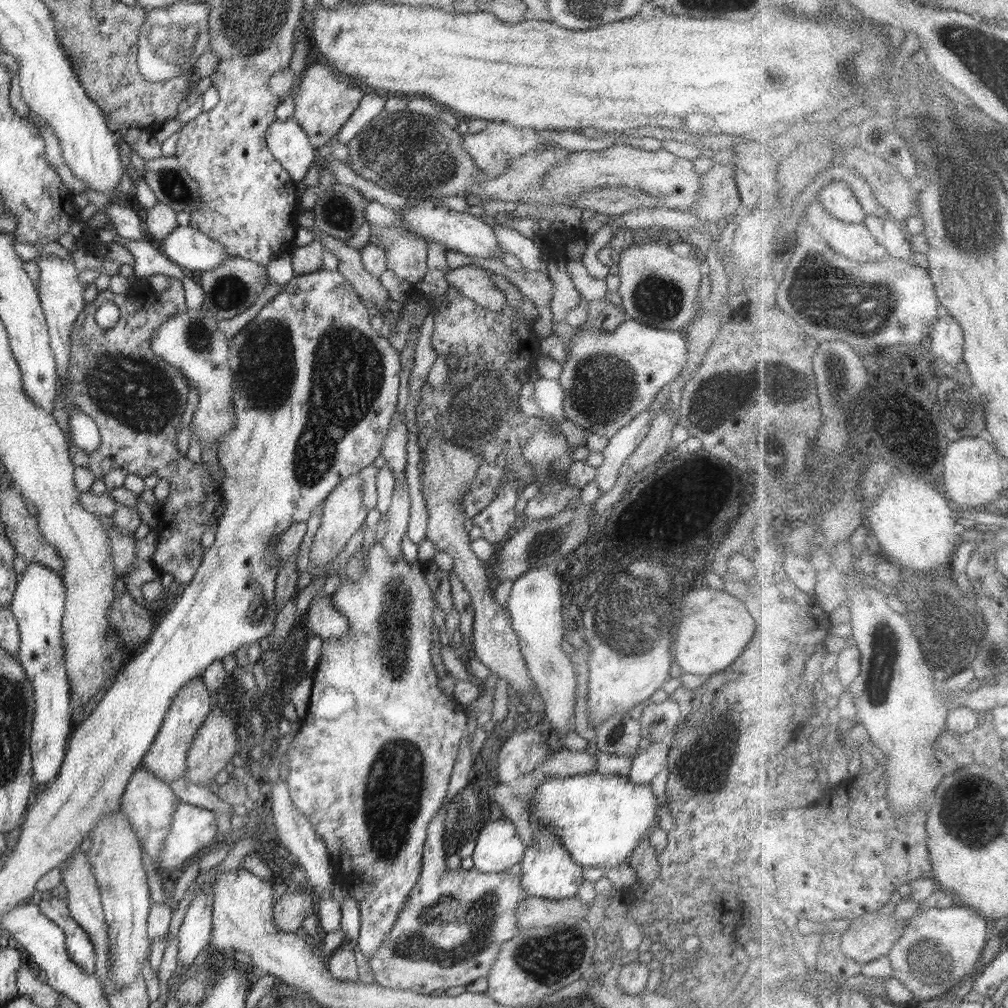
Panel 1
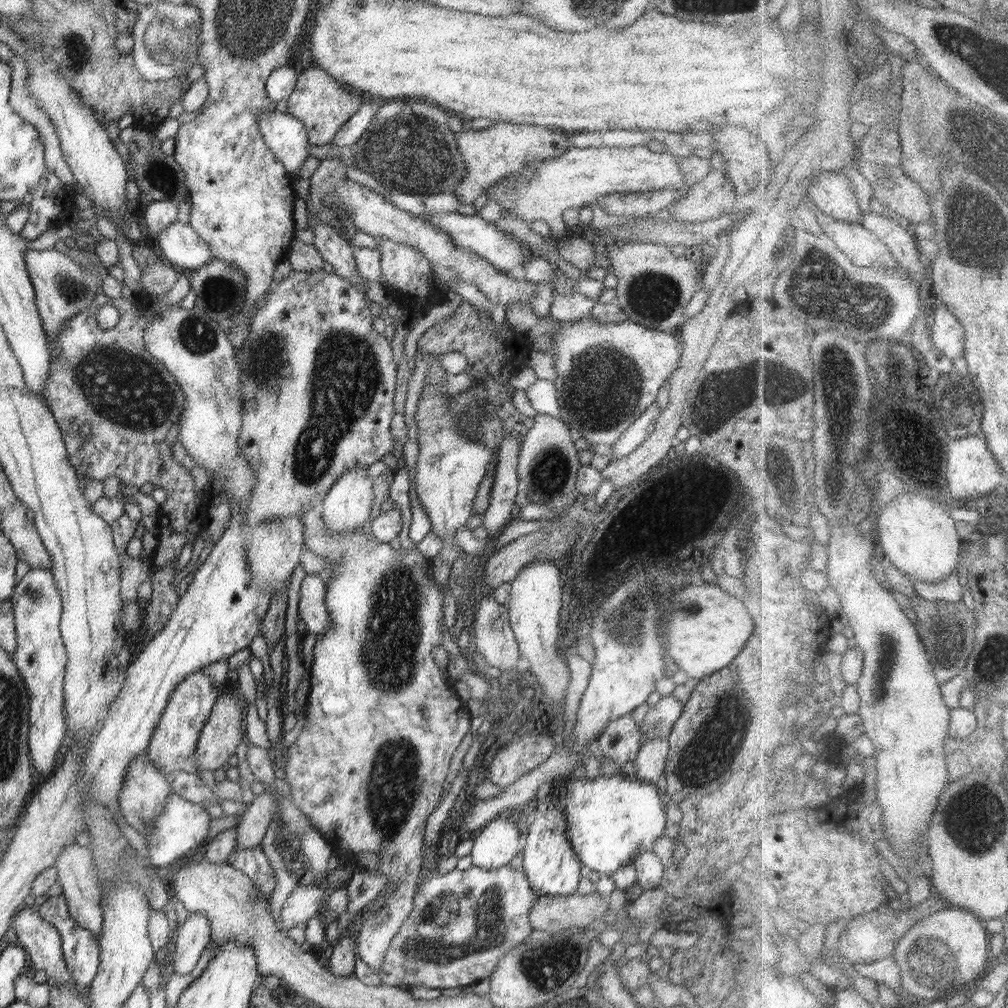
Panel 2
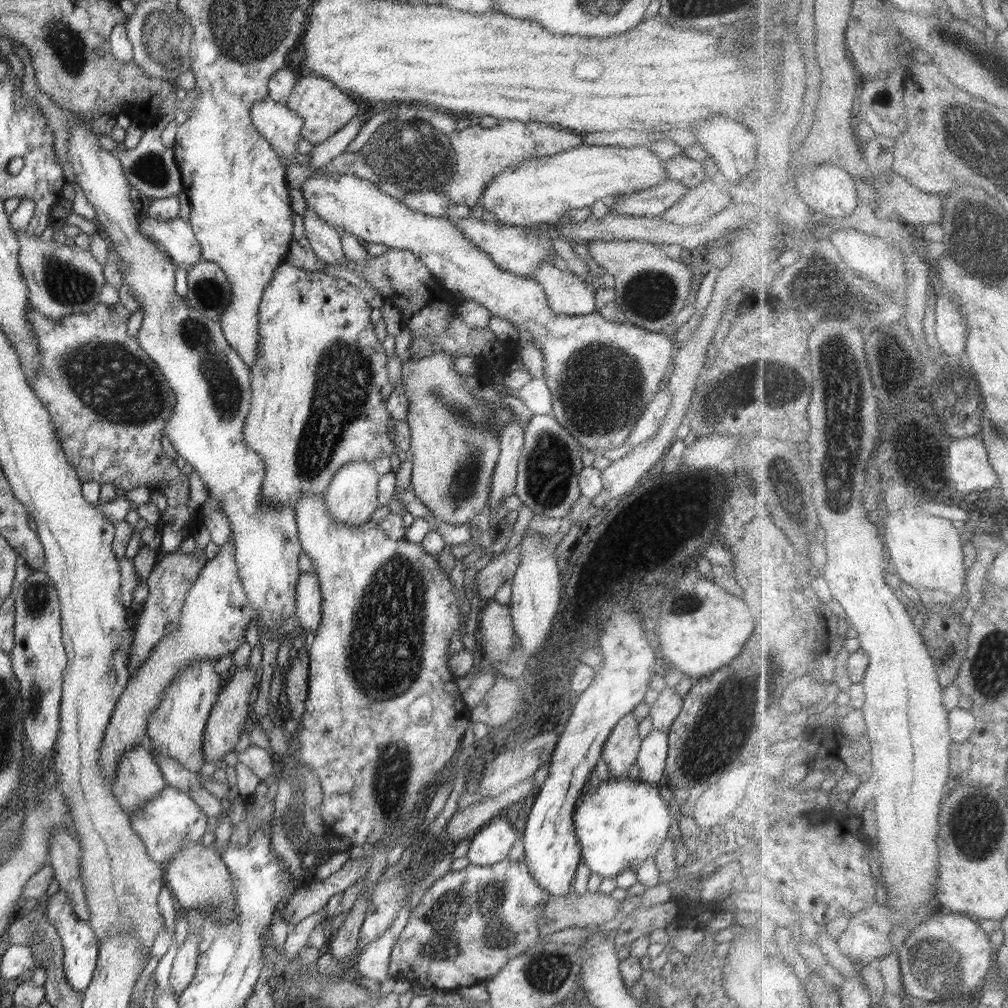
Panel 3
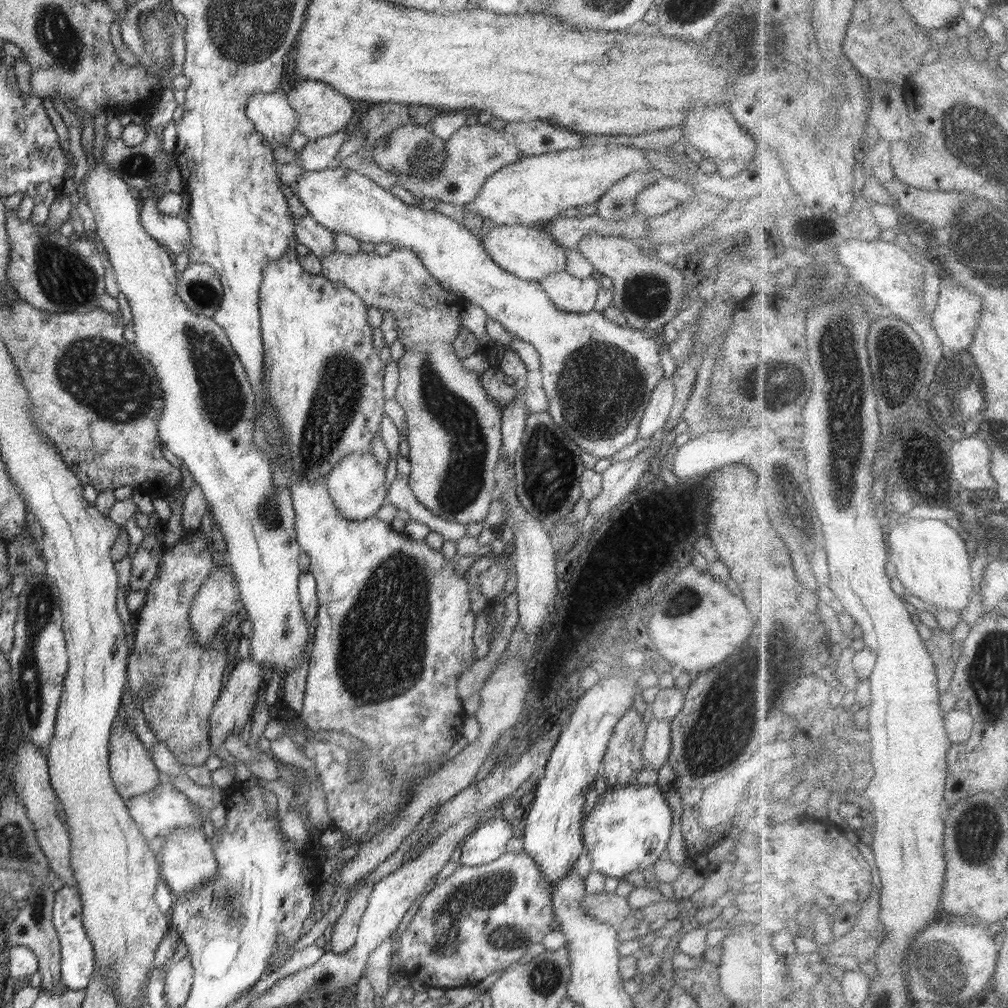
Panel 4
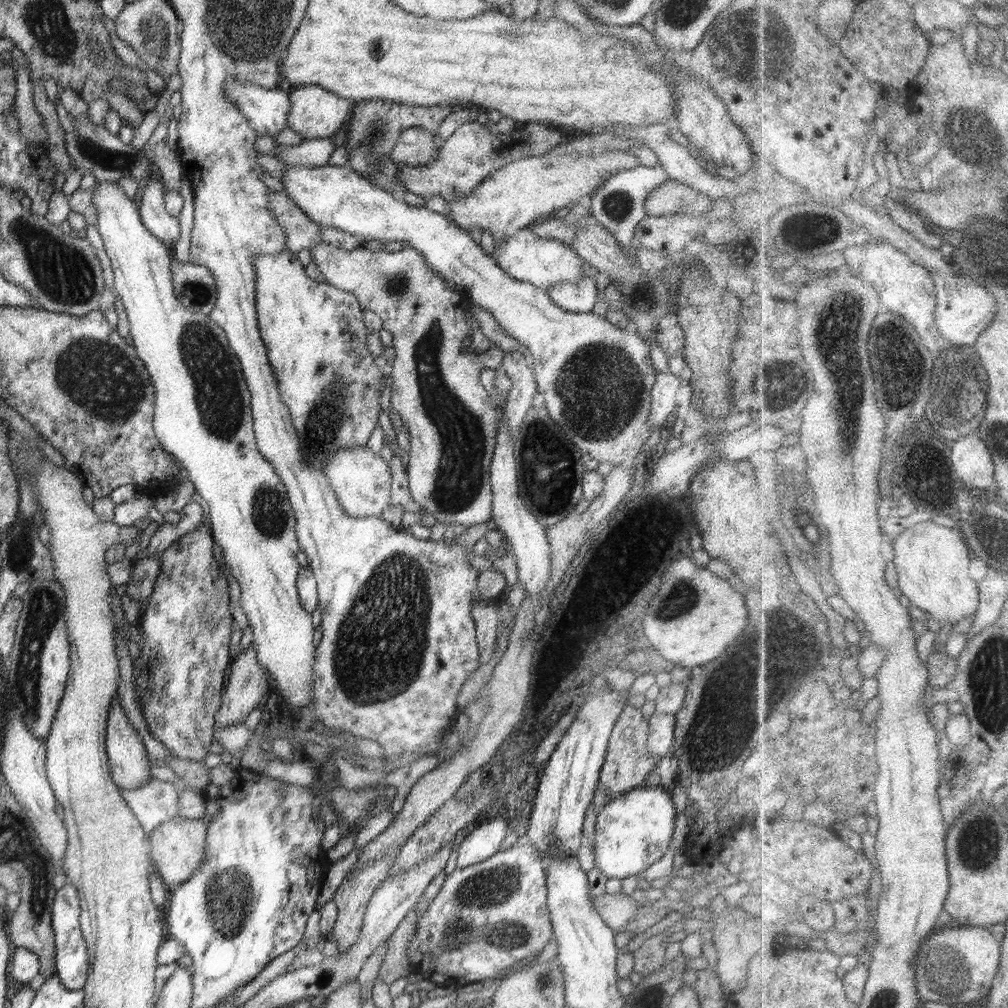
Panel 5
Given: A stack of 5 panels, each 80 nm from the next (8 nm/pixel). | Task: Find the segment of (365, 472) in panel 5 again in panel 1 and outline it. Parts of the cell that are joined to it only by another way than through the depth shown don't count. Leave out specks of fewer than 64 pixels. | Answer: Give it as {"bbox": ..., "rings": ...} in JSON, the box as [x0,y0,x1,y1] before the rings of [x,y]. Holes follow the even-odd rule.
{"bbox":[309,474,368,566],"rings":[[[356,474],[345,478],[322,502],[321,522],[310,547],[309,560],[318,566],[324,566],[338,556],[346,543],[365,524],[368,508],[363,503],[363,493],[367,488],[363,480]]]}

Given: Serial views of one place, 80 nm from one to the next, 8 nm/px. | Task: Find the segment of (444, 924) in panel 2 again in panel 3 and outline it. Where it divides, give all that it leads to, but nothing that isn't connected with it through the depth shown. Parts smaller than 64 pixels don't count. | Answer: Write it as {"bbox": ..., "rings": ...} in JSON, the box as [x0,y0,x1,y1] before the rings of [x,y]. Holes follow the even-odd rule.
{"bbox":[388,857,550,992],"rings":[[[522,857],[519,860],[502,860],[494,866],[466,866],[462,871],[449,872],[442,878],[434,882],[434,884],[424,893],[420,903],[410,913],[408,923],[399,935],[398,941],[394,943],[391,957],[388,963],[389,979],[405,978],[412,986],[417,985],[424,989],[440,989],[445,992],[459,990],[462,986],[474,986],[481,984],[486,978],[496,976],[497,972],[509,961],[519,954],[522,954],[529,946],[539,942],[542,938],[540,930],[538,930],[538,921],[543,915],[543,908],[549,901],[550,894],[544,890],[538,881],[530,873],[530,868],[526,866],[526,860]]]}

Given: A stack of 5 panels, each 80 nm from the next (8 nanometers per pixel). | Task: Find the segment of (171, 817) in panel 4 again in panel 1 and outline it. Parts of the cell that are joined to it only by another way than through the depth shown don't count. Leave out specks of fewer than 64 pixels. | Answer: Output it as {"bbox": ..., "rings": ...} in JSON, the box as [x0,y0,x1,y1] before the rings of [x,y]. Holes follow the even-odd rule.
{"bbox":[160,802,219,873],"rings":[[[179,802],[172,816],[170,832],[166,834],[166,842],[160,852],[161,871],[168,873],[187,866],[192,860],[198,859],[205,850],[212,848],[218,839],[219,832],[214,812]]]}

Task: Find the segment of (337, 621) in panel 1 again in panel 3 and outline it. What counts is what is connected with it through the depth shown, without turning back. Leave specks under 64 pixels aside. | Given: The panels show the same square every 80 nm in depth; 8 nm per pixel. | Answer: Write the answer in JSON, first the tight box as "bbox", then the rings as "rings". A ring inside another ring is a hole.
{"bbox":[296,573,321,631],"rings":[[[301,573],[296,584],[296,620],[302,628],[315,631],[320,626],[321,593],[315,573]]]}

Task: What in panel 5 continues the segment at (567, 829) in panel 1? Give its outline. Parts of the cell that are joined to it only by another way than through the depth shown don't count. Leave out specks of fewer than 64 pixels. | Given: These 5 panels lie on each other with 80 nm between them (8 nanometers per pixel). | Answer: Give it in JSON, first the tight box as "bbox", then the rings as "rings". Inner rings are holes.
{"bbox":[594,785,676,879],"rings":[[[659,785],[641,786],[627,791],[622,795],[607,800],[604,810],[597,814],[595,826],[596,841],[594,848],[595,866],[598,872],[607,876],[608,879],[622,879],[628,876],[637,876],[655,862],[661,859],[664,854],[672,847],[671,842],[674,838],[674,821],[676,817],[676,808],[664,788]]]}

